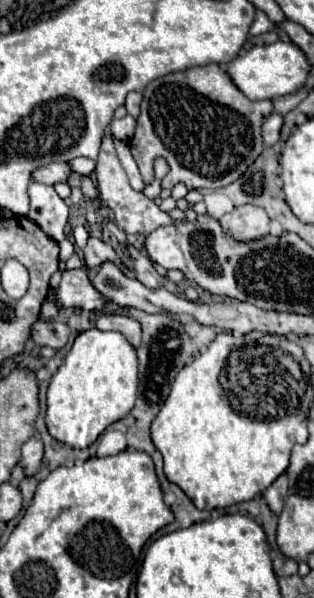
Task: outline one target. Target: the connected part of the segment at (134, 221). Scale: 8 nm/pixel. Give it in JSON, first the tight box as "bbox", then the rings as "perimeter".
{"bbox":[95,137,173,233],"perimeter":[[[105,137],[101,143],[101,151],[99,151],[99,159],[97,159],[97,167],[95,167],[95,177],[97,177],[97,187],[101,193],[101,201],[115,213],[115,223],[125,231],[125,233],[151,233],[153,229],[161,227],[161,225],[169,225],[173,219],[161,211],[151,199],[147,199],[141,191],[135,191],[129,185],[127,173],[121,167],[115,147],[113,147],[113,139]]]}

